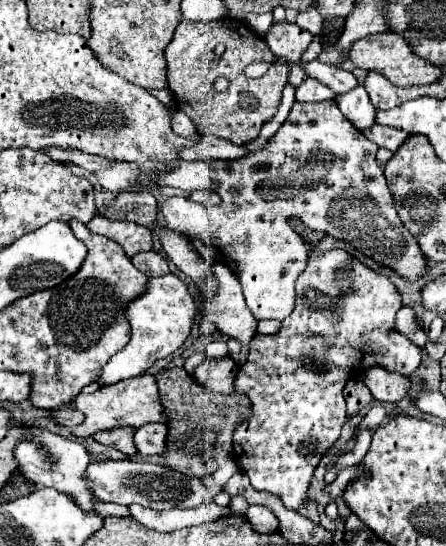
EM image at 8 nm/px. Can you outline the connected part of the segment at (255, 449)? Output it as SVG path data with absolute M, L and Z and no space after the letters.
M331 248L323 252L311 252L307 268L299 274L297 286L313 286L313 290L333 290L331 306L325 302L313 302L313 308L305 304L295 304L295 310L281 322L280 330L271 335L256 333L250 342L249 358L239 366L235 376L235 394L247 396L251 400L251 416L235 426L233 450L239 468L251 480L255 490L265 490L281 498L287 508L299 508L307 498L307 486L311 482L313 470L335 440L341 434L341 424L345 420L345 398L343 388L353 370L363 372L365 368L379 364L389 372L399 372L403 376L413 374L421 364L421 350L409 338L395 332L395 312L403 306L401 292L385 276L371 270L359 260L347 262L347 252L343 248Z

